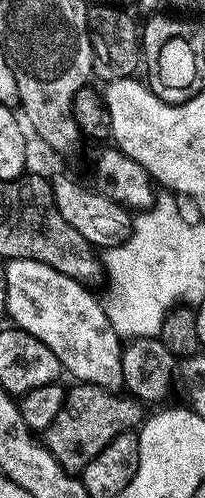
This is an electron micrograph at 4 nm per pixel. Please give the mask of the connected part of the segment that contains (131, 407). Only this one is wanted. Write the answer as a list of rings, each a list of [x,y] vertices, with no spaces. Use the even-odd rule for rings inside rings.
[[[78,383],[74,388],[69,388],[65,407],[60,413],[56,413],[56,419],[44,432],[44,446],[65,471],[80,473],[86,468],[88,461],[92,461],[92,457],[103,451],[117,435],[123,431],[134,431],[143,422],[142,410],[143,404],[129,394],[119,393],[109,387],[98,387],[94,383]]]

